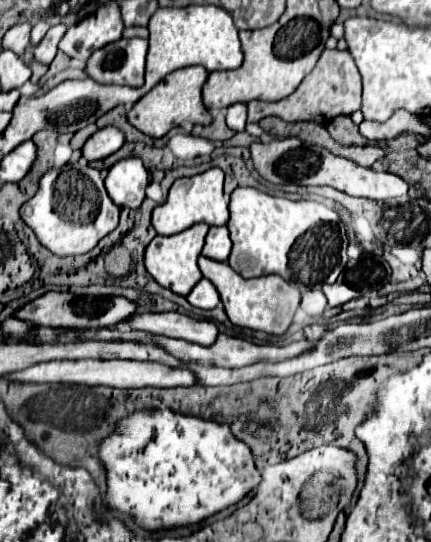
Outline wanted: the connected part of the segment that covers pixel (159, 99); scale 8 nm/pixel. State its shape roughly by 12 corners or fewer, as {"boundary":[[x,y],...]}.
{"boundary":[[174,70],[126,114],[152,138],[184,120],[208,126],[208,72]]}

